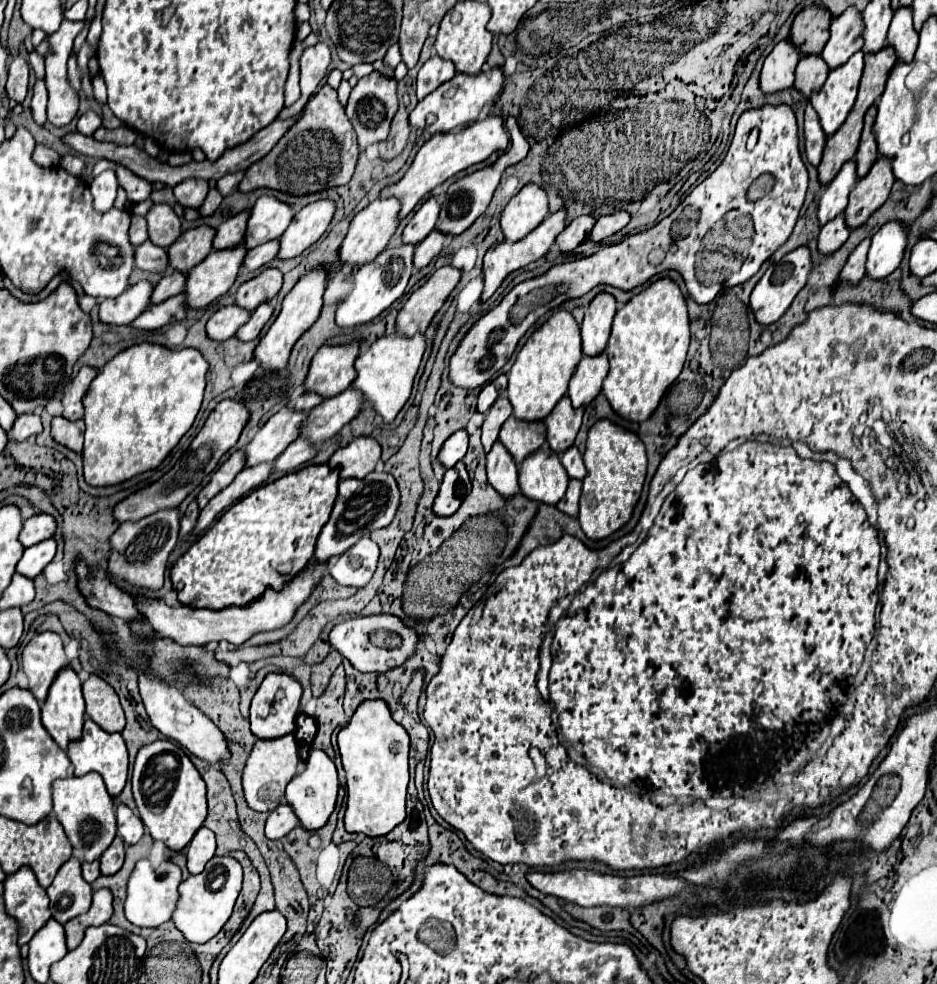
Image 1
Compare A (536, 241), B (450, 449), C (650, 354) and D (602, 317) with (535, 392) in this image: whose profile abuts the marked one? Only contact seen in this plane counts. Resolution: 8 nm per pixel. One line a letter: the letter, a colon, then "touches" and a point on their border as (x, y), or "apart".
A: apart
B: apart
C: apart
D: touches (580, 339)

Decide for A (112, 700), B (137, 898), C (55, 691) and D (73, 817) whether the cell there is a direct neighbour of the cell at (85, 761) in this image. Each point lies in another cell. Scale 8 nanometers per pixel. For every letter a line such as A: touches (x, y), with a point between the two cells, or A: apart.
A: touches (101, 726)
B: apart
C: touches (77, 737)
D: touches (101, 778)

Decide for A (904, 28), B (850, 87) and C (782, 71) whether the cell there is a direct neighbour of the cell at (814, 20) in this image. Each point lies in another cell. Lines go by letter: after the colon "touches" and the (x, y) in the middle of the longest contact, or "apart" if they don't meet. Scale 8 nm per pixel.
A: apart
B: apart
C: touches (796, 45)

